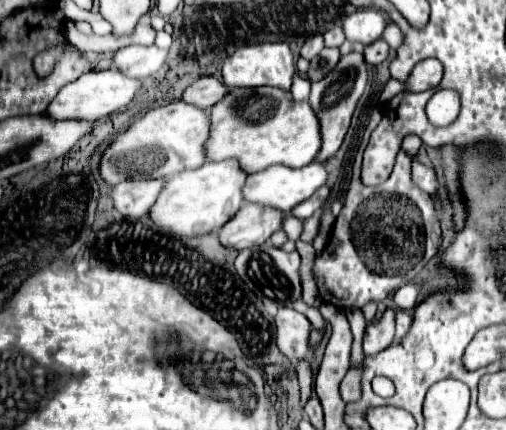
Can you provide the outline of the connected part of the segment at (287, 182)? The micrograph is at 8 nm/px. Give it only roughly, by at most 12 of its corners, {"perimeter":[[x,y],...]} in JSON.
{"perimeter":[[324,164],[250,174],[244,202],[290,212],[326,184]]}

